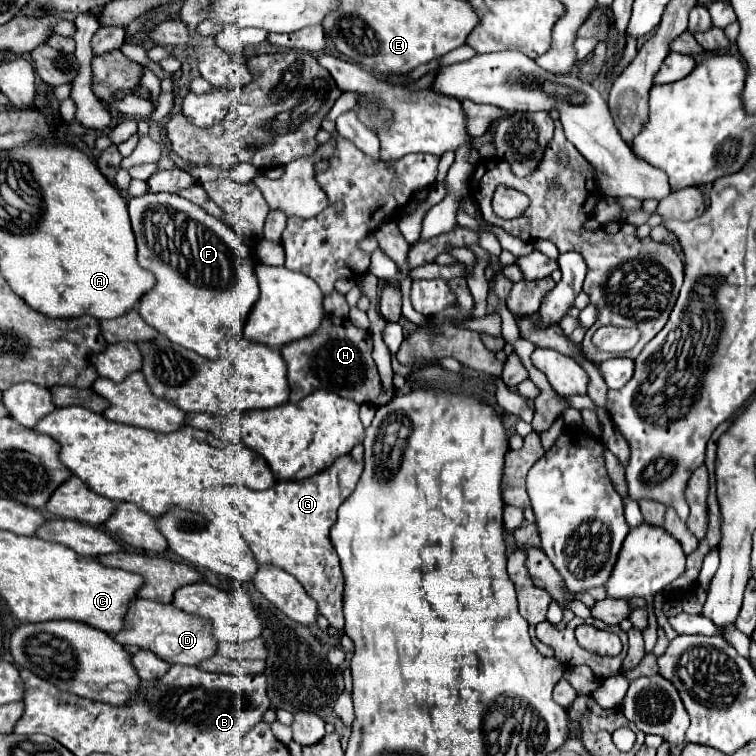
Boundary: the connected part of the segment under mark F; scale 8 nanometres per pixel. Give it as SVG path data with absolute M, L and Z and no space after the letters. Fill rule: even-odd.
M145 193L133 197L129 215L137 239L139 265L153 271L157 279L155 289L139 303L139 315L169 341L207 359L217 359L226 350L227 337L242 334L247 317L259 299L255 263L245 261L251 255L249 247L239 241L237 233L227 223L207 215L203 209L175 193ZM157 205L165 207L171 215L171 227L167 227L167 233L171 231L171 251L165 231L159 233L157 241L155 235L147 235L145 229L145 215ZM137 207L145 209L139 213Z

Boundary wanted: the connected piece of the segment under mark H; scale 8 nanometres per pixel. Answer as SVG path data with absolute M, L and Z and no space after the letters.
M327 315L321 323L321 329L317 329L313 337L305 337L281 349L281 355L289 367L289 401L297 403L315 389L325 389L331 393L339 393L345 399L353 399L359 405L385 405L391 399L385 399L387 393L383 391L371 351L373 341L369 331L355 327L349 319Z

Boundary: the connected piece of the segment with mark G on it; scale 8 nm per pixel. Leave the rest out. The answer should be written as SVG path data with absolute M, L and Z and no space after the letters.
M343 455L329 469L321 471L319 475L313 475L311 479L303 479L299 483L297 481L277 481L275 489L267 489L267 491L251 491L251 489L243 489L243 487L219 487L219 491L209 489L203 497L203 503L213 513L213 517L217 517L219 511L223 511L223 509L235 509L235 521L231 517L231 539L235 539L235 533L241 535L245 539L245 543L249 545L249 549L253 551L259 565L277 565L279 569L297 577L297 581L305 587L305 591L319 603L319 613L331 623L333 629L339 629L339 631L345 625L345 619L343 619L345 579L339 569L339 557L337 557L333 545L329 543L329 529L337 521L339 505L353 493L357 481L361 477L361 469L363 469L363 465L355 463L351 459L351 455Z

